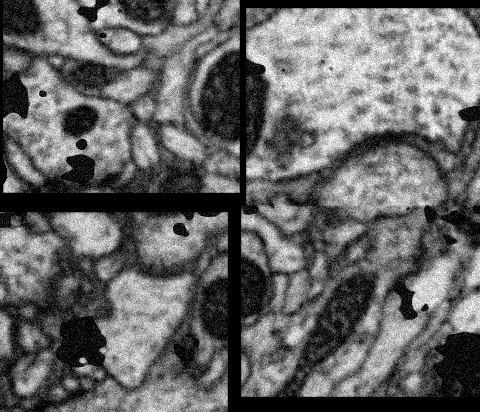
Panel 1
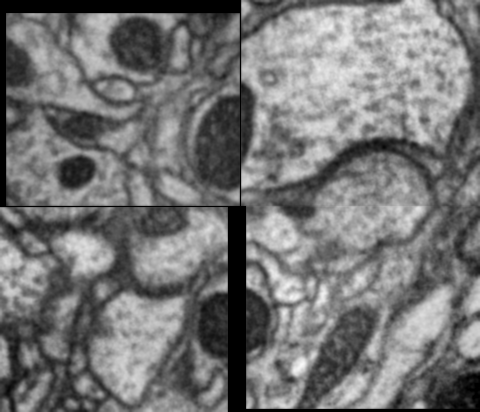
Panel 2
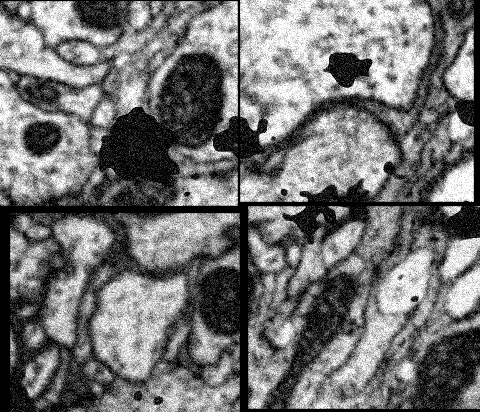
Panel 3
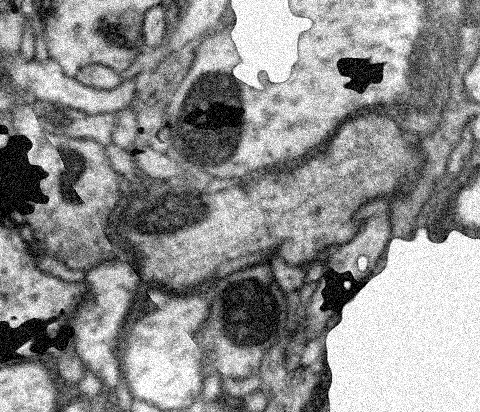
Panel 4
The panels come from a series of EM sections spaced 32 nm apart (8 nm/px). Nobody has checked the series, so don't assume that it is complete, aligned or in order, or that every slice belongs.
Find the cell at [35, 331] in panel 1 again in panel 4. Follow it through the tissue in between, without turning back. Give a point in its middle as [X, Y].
[70, 367]

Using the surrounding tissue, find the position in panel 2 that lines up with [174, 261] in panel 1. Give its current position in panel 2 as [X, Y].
[172, 279]

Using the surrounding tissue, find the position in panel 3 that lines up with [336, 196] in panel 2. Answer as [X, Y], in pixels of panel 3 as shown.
[306, 157]

